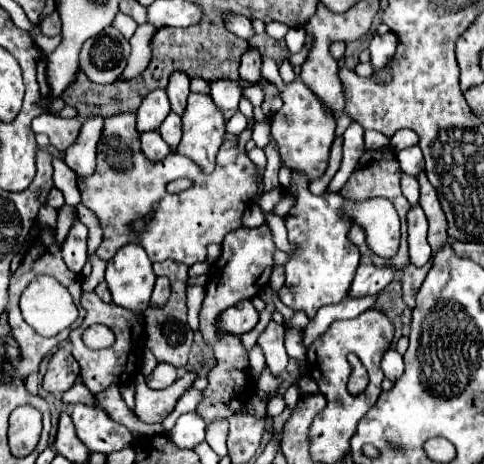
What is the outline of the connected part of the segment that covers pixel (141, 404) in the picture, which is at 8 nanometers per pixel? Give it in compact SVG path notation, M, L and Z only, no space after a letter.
M185 372L169 388L151 390L145 384L145 378L139 374L135 378L135 384L137 384L135 414L143 422L163 422L163 418L173 412L179 396L183 396L193 386L195 380L197 380L197 374L195 372Z

